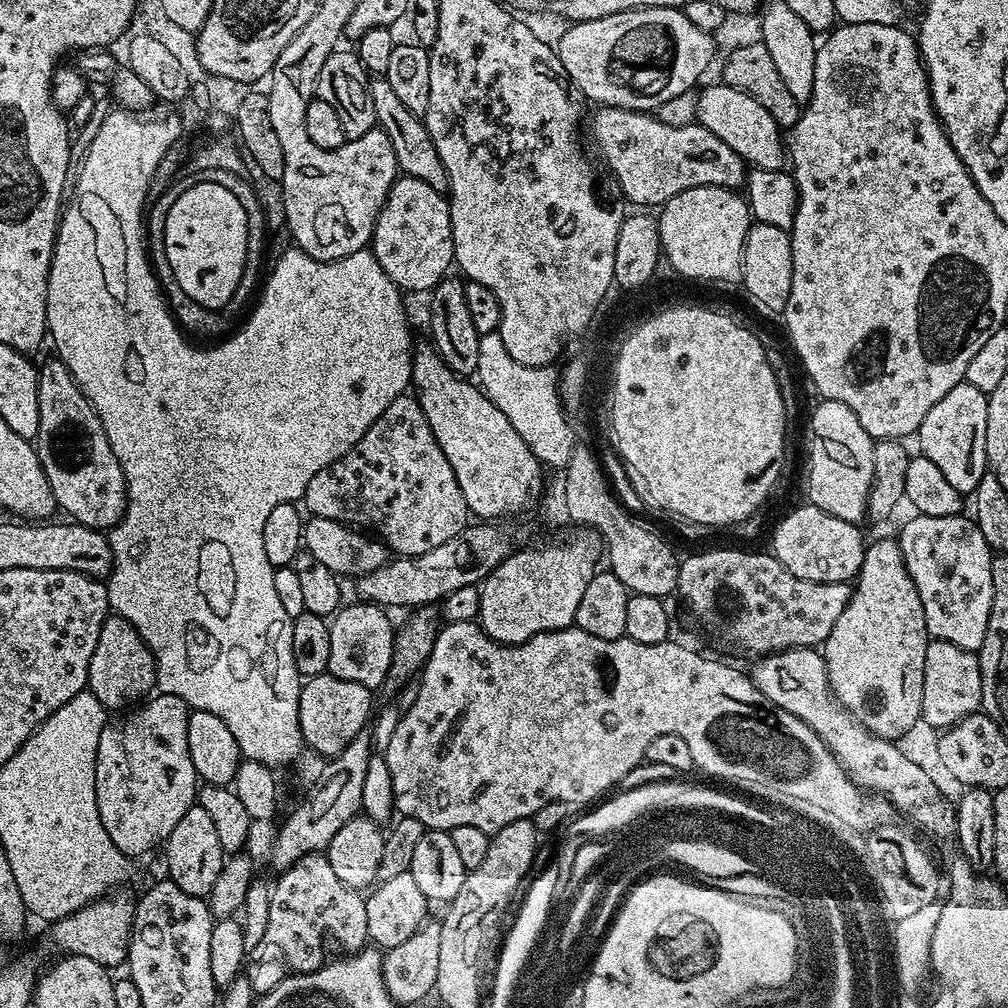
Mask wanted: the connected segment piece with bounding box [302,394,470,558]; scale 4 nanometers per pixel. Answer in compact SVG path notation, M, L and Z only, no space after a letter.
M412 394L394 398L394 402L382 410L378 422L358 438L354 447L346 450L338 462L330 462L326 470L318 470L318 474L310 478L310 486L306 486L302 504L305 509L309 508L312 516L330 518L375 534L400 558L426 554L426 550L442 546L442 542L454 538L454 534L470 524L462 486L458 486L458 478L454 478L454 466L446 462L442 446L438 446L438 438L434 438L434 430L430 430L430 422L426 422L426 414L422 414L422 406Z

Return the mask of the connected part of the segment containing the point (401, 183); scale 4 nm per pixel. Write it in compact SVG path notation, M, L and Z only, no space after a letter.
M401 175L392 183L390 194L378 214L376 225L372 231L370 250L374 254L374 258L378 258L378 266L382 266L382 270L386 270L386 274L396 283L397 288L405 293L431 293L432 289L449 275L448 267L451 269L454 264L452 223L445 193L426 186L426 182L418 182L418 178Z

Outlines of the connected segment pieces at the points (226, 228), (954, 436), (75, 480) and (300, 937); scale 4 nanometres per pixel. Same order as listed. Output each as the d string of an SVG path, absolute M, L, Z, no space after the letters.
M193 182L166 214L164 249L178 286L194 302L217 310L231 305L246 266L246 211L230 189L214 182Z
M967 382L954 386L946 398L930 406L930 414L922 418L918 439L919 451L938 470L942 470L946 482L961 494L975 492L978 482L982 482L985 472L989 471L986 458L986 418L988 417L988 398L986 393L970 386Z
M51 358L43 365L39 365L38 371L38 434L34 438L34 447L38 458L42 462L42 470L46 474L46 478L50 482L50 490L56 499L56 507L62 513L65 512L65 517L71 518L75 523L85 524L88 528L97 530L111 530L116 527L116 523L124 517L124 511L128 505L128 487L126 486L126 478L122 474L122 466L118 462L118 458L114 458L114 450L110 450L110 442L106 438L106 430L102 426L102 422L98 418L98 414L94 410L94 406L88 401L88 396L82 394L82 390L78 386L78 382L74 382L74 378L70 374L67 366L59 360L59 358Z
M311 852L281 876L284 877L277 884L271 885L264 944L277 948L293 973L303 974L324 967L327 940L333 940L344 954L355 954L369 943L366 899L334 874L327 855Z

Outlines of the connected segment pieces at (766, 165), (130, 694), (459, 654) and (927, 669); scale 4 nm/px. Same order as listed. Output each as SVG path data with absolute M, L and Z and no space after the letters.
M723 82L702 88L696 97L695 123L710 130L714 138L722 138L734 154L743 158L745 165L771 172L781 171L786 164L786 144L782 139L782 129L774 122L770 110L766 110L762 102L750 98L750 94Z
M109 614L104 619L102 634L98 634L98 646L94 646L94 654L90 658L87 691L92 692L106 710L128 710L139 705L155 688L156 660L152 651L130 622Z
M476 620L470 622L445 623L436 634L436 641L428 655L428 661L418 677L420 689L412 700L412 705L401 715L397 729L394 730L390 744L384 749L383 756L389 767L390 782L393 783L393 800L395 811L400 816L418 818L425 829L438 832L451 832L454 826L478 826L478 830L489 834L502 830L502 826L510 826L510 822L518 822L535 817L542 806L550 802L566 802L569 806L588 804L599 801L607 788L612 788L623 776L628 776L639 764L645 763L646 746L654 742L661 734L678 734L678 738L690 746L690 758L697 769L701 768L708 776L716 780L725 780L733 784L740 794L749 792L757 796L757 801L777 809L787 810L795 814L800 806L813 814L836 820L841 826L852 828L856 832L867 834L874 828L889 823L888 815L893 815L894 809L883 796L869 794L859 784L849 778L841 768L836 755L824 744L824 739L817 734L799 715L787 712L787 707L773 704L756 689L751 675L747 671L739 672L732 664L723 664L720 660L711 660L684 644L672 644L671 639L657 644L634 642L629 636L622 635L613 640L594 638L594 634L586 634L586 630L578 627L563 628L553 632L539 632L521 644L499 644L489 638L480 628Z
M929 639L922 682L921 721L935 730L943 730L979 713L981 708L982 670L979 655L970 650L962 650L962 646L954 646L954 642Z

